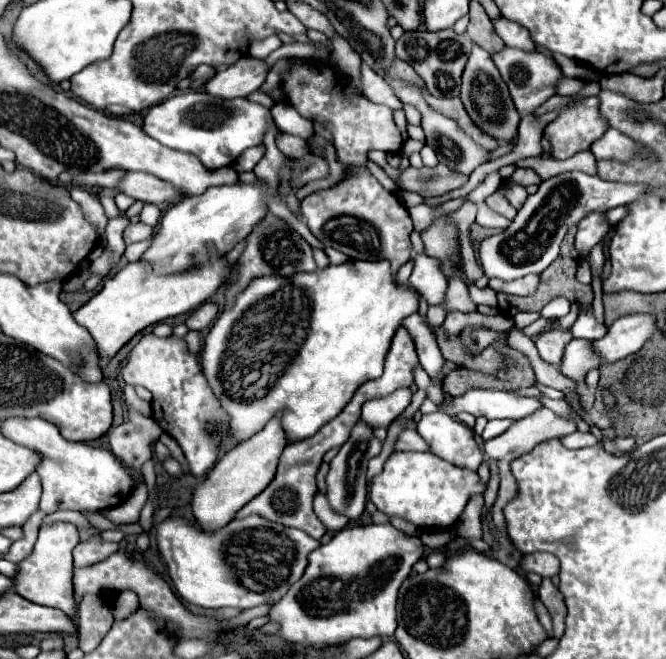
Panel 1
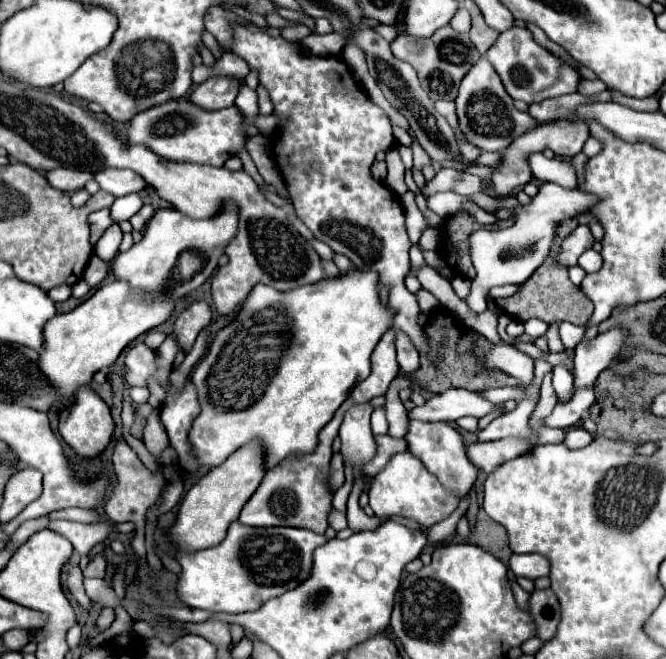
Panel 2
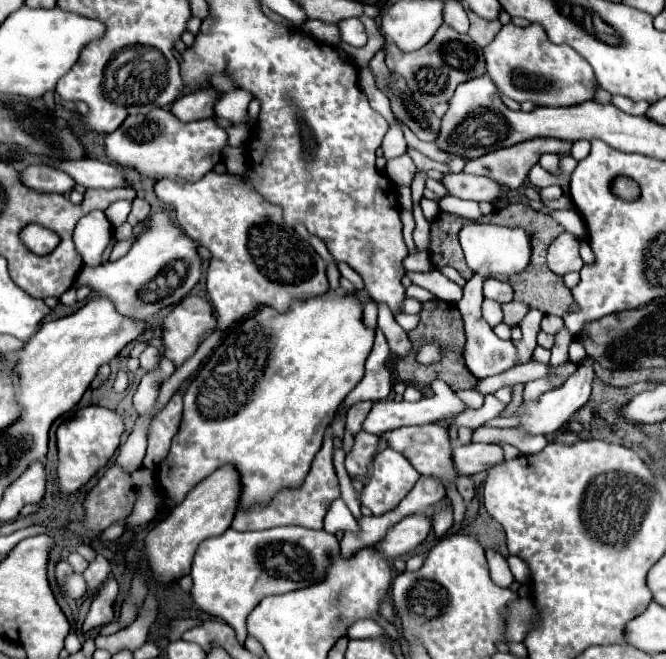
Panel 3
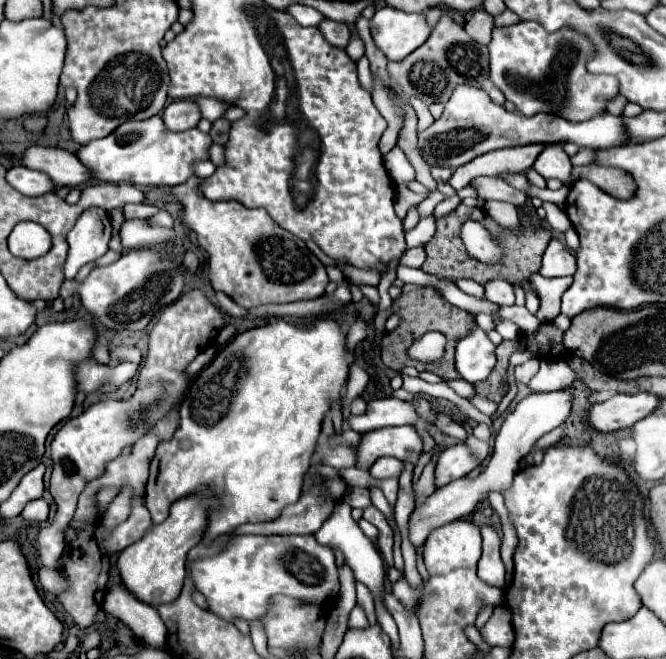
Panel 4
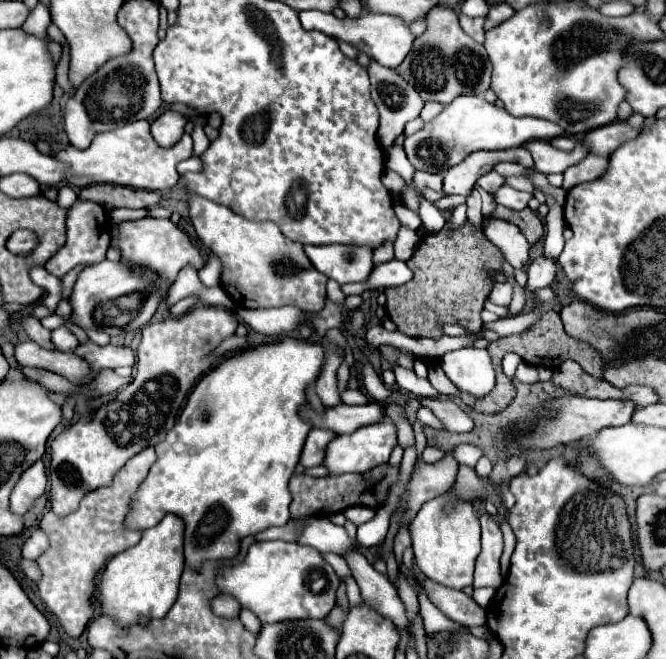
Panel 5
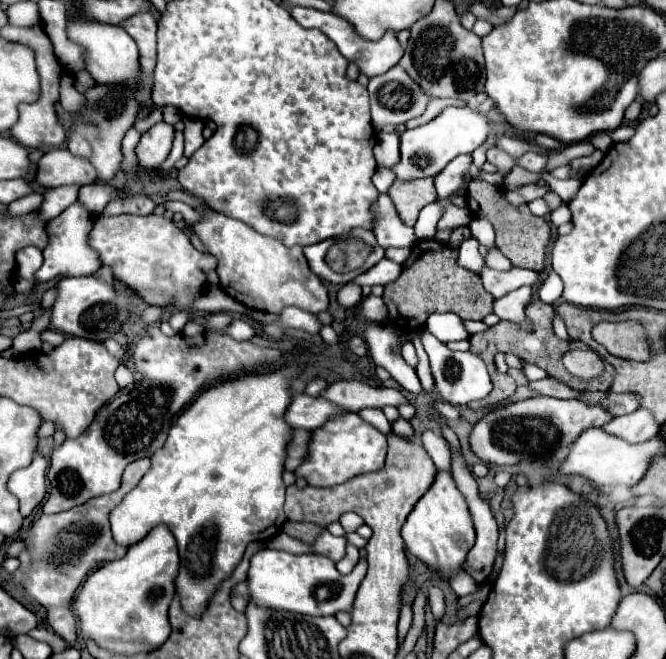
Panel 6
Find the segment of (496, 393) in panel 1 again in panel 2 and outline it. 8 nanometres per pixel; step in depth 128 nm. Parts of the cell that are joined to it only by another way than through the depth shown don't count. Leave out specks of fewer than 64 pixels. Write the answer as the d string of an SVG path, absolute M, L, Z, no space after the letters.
M448 390L444 394L436 394L432 396L422 408L414 408L410 414L410 418L418 418L418 420L428 420L428 422L436 422L436 420L444 420L444 422L456 422L462 416L476 416L482 418L490 412L494 412L498 406L492 404L490 400L484 400L480 396L480 392L472 392L472 390Z

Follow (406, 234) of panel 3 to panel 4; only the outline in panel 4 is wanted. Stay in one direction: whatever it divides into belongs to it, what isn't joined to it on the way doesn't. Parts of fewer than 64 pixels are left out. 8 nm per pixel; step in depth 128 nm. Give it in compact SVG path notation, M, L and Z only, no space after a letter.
M400 185L396 189L396 199L394 204L394 209L396 215L403 220L406 216L408 210L414 206L418 205L424 198L428 197L427 194L417 194L411 191L405 185Z

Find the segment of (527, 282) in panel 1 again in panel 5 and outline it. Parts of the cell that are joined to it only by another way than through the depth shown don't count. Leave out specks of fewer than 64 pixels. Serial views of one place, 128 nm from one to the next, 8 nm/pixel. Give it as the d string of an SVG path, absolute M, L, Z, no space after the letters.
M496 282L488 300L498 306L508 306L510 298L512 298L512 284L510 282Z

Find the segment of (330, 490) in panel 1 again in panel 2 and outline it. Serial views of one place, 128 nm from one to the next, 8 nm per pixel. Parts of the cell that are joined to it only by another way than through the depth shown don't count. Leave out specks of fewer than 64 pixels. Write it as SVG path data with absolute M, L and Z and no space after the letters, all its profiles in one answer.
M370 404L352 406L340 426L340 454L344 462L352 464L354 476L360 472L360 464L366 464L368 460L372 460L372 454L376 454L376 440L370 430L370 414Z

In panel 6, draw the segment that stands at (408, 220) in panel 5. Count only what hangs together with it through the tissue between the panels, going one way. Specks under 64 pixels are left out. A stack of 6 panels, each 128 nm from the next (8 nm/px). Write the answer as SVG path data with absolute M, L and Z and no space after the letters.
M382 194L380 200L376 202L374 206L374 212L378 214L376 216L376 230L374 230L374 236L378 240L378 244L382 248L408 248L416 242L416 236L414 236L414 228L412 226L406 226L396 208L394 208L394 202L390 200L388 194Z

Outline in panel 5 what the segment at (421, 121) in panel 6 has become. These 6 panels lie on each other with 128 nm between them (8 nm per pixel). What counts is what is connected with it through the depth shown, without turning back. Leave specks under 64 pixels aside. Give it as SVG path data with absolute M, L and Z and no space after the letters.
M428 102L428 104L422 108L420 118L422 118L424 122L430 122L442 112L442 108L444 108L444 106L438 104L438 102Z

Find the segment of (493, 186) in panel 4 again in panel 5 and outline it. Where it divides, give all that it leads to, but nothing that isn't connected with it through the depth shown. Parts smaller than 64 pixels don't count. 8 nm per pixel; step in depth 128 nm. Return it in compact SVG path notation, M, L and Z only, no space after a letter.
M502 186L502 188L498 188L496 192L494 192L494 198L496 198L496 202L498 204L502 204L502 206L508 206L508 208L512 208L512 210L524 210L524 206L528 206L528 200L532 198L532 194L528 194L528 192L518 192L518 190L514 190L514 188L510 188L510 186Z

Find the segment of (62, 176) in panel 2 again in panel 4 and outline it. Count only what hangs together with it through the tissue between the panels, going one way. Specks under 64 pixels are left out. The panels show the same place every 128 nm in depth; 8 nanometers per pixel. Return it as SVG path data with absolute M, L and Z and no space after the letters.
M14 166L8 170L6 180L10 186L14 186L18 192L26 196L42 196L56 190L56 184L50 176L38 170L30 170L26 166Z

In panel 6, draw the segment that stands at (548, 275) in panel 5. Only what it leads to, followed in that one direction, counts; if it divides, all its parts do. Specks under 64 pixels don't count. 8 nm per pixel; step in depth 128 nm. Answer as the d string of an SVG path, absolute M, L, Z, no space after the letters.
M524 286L524 288L518 288L518 290L506 294L504 298L494 300L494 314L500 320L510 320L522 328L528 328L528 320L526 320L524 310L526 310L528 302L532 300L532 294L534 294L534 290Z

